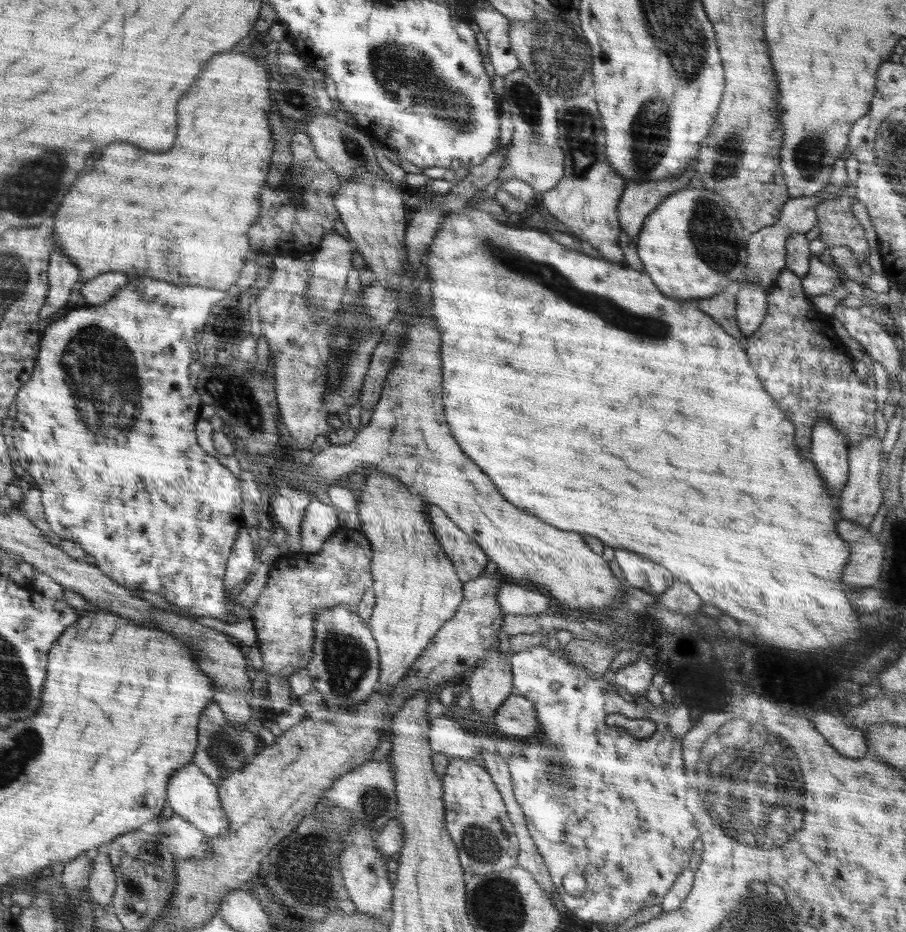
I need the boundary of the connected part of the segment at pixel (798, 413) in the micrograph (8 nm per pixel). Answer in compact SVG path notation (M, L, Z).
M788 268L778 276L774 284L767 290L767 313L761 325L752 334L743 340L746 354L760 376L764 388L776 404L788 414L790 422L796 428L796 444L800 450L806 452L806 458L811 458L811 436L814 422L820 419L828 419L845 436L845 444L851 447L862 439L875 435L875 422L877 406L875 391L871 390L866 381L860 380L854 372L854 357L847 347L838 338L830 320L833 316L817 311L808 301L804 293L801 279Z

